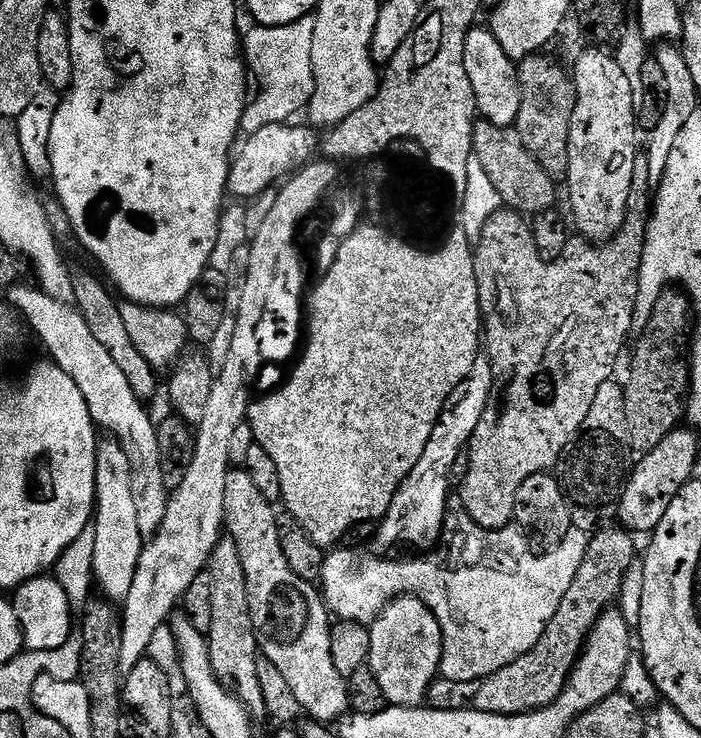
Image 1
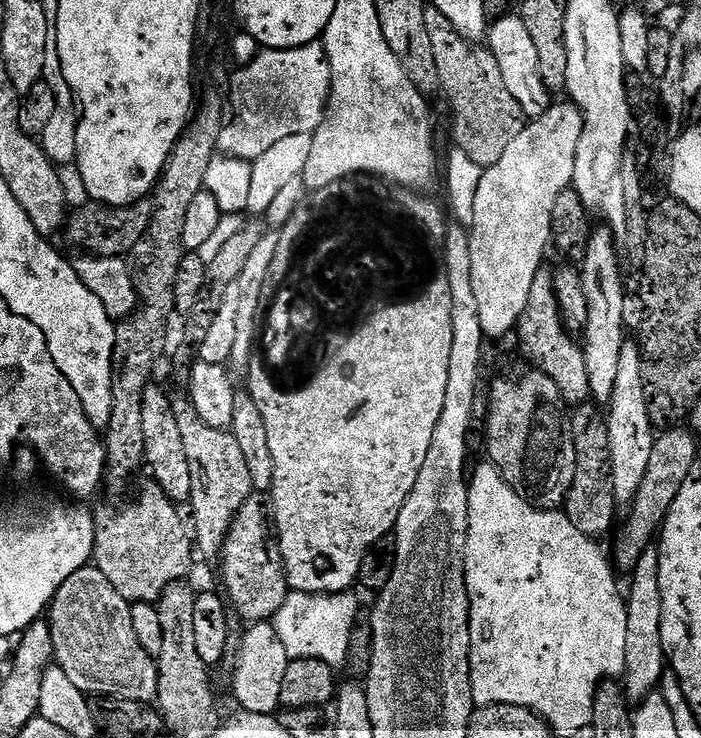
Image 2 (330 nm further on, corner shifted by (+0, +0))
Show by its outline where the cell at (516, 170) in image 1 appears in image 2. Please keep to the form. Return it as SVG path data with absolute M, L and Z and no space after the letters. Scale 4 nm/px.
M428 6L424 10L424 25L430 34L430 47L434 49L434 66L438 66L438 78L442 96L452 103L452 136L456 139L455 147L466 154L473 162L478 162L480 168L489 168L502 158L506 146L518 138L526 123L526 117L522 106L514 102L514 94L506 87L502 78L502 70L498 67L498 58L489 52L487 47L477 46L473 41L462 38L450 26L450 18L439 12L437 8Z

